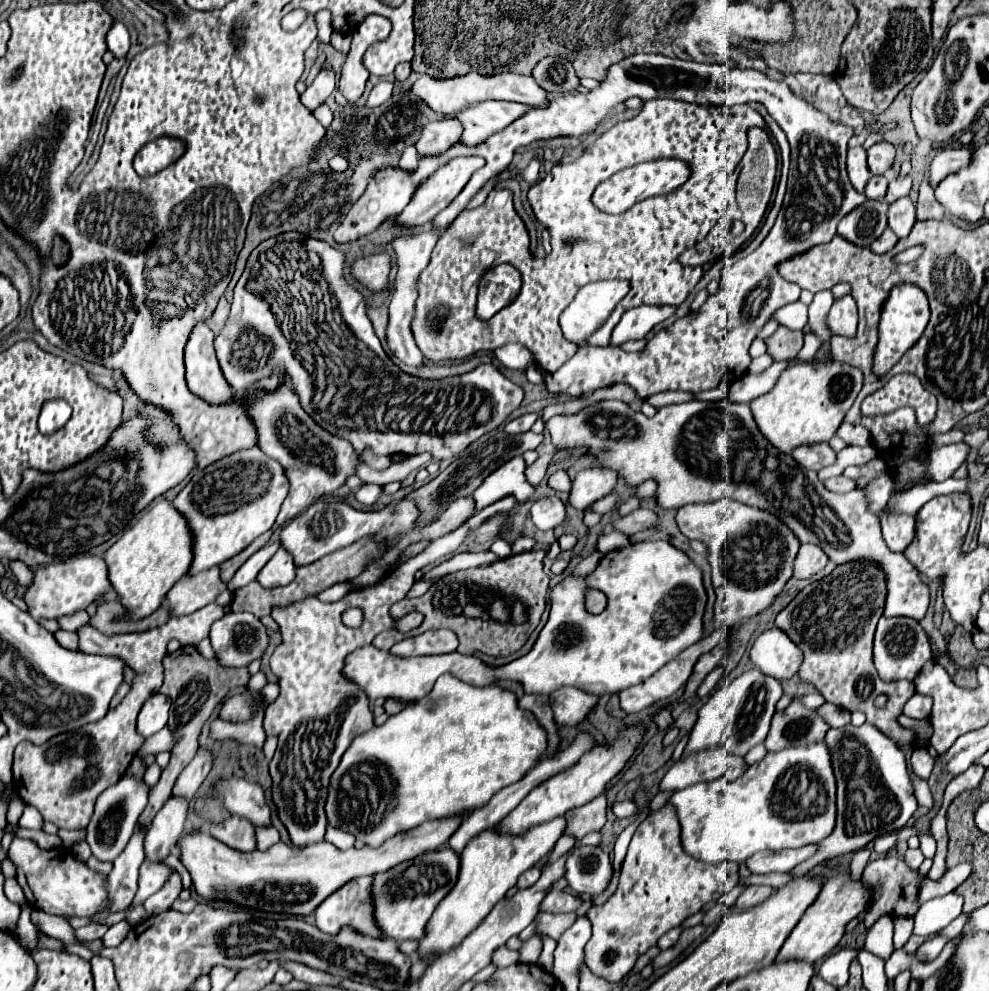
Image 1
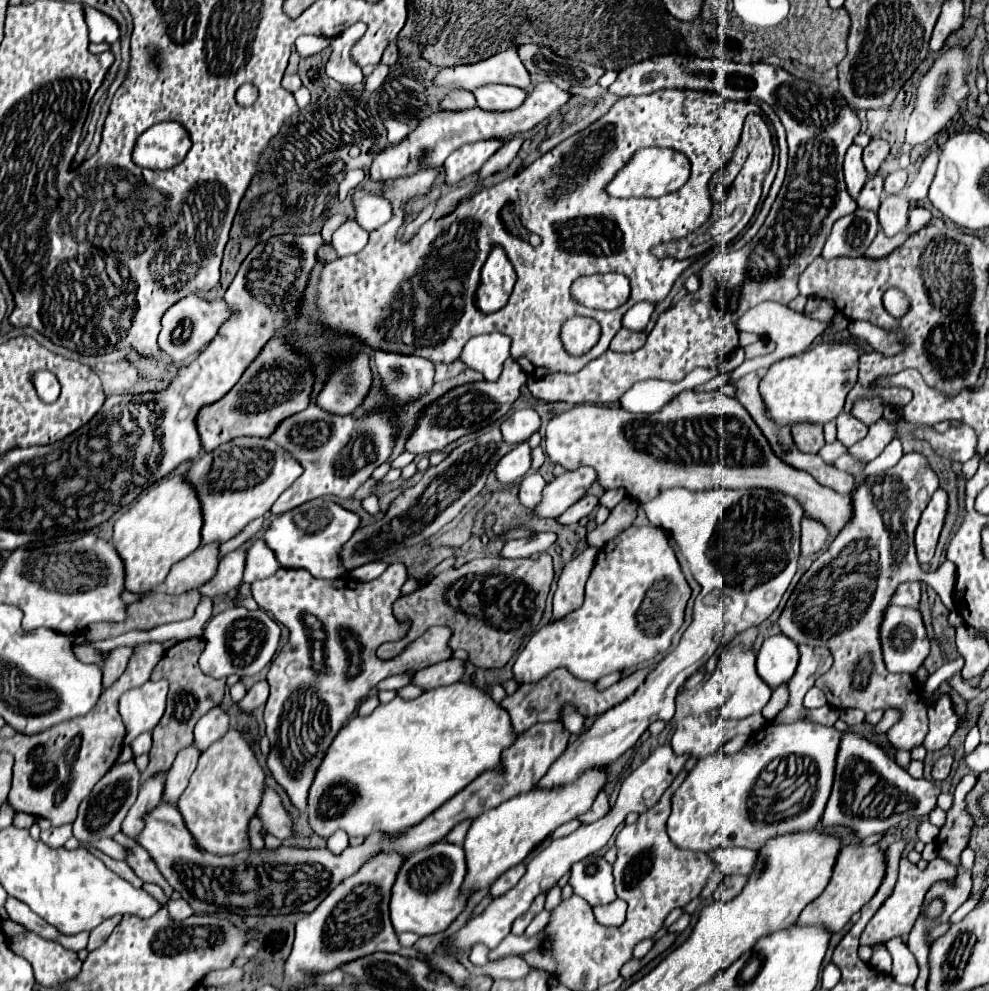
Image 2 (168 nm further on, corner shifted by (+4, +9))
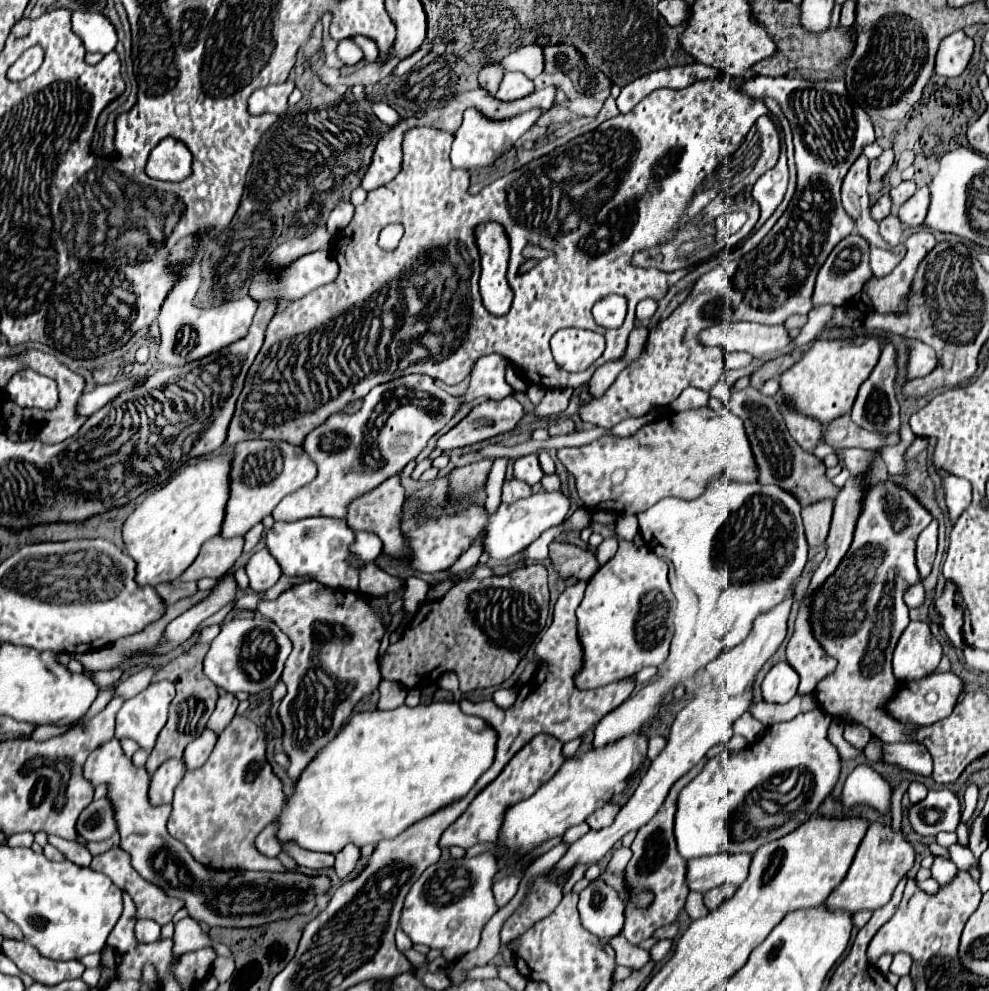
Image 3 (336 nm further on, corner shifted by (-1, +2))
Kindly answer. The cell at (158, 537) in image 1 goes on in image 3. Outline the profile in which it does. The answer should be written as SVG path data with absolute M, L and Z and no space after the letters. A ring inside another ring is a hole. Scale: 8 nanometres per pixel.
M229 455L199 459L177 477L157 487L147 499L125 519L123 543L137 563L135 581L139 587L171 583L195 561L201 545L219 535L221 517L225 515L229 487Z

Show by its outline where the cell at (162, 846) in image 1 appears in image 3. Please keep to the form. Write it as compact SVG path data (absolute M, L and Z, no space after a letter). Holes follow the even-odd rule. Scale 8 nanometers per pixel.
M205 729L195 741L191 741L187 747L185 747L185 753L183 753L183 763L185 763L185 769L189 771L195 771L199 769L201 765L205 765L209 753L213 751L215 747L215 741L217 741L217 735L209 729Z

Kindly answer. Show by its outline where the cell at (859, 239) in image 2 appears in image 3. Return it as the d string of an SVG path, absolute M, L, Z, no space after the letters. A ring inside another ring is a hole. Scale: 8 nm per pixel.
M851 233L847 235L843 241L839 241L839 245L831 251L831 255L827 257L827 261L823 263L819 275L817 275L817 283L815 283L815 293L813 293L813 305L825 305L825 303L833 303L833 305L843 305L847 303L851 297L855 297L865 281L871 277L871 267L869 267L869 243L859 235L859 233Z

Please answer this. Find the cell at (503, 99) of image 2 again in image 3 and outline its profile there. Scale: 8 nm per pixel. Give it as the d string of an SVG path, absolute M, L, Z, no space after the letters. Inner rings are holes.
M507 73L503 81L499 83L499 91L495 93L495 99L499 101L517 101L533 93L533 81L529 81L521 73Z

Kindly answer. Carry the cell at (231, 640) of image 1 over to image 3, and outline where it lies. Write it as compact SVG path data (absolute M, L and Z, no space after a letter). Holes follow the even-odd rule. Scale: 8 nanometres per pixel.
M259 615L253 619L231 619L221 625L221 633L213 639L211 649L205 655L205 675L227 693L261 693L275 687L289 653L291 641L275 623L263 621Z

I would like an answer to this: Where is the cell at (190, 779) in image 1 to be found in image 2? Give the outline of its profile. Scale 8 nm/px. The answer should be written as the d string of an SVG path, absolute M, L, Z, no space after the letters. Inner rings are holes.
M214 706L196 724L194 744L200 750L206 750L212 742L216 742L220 736L224 736L226 730L228 730L228 714L220 706Z

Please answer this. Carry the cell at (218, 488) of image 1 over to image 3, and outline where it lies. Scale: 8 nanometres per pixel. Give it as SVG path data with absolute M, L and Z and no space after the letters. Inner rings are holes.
M241 441L233 447L229 473L229 501L221 525L221 537L243 537L253 525L261 523L279 501L311 483L317 475L315 463L301 447L281 441Z

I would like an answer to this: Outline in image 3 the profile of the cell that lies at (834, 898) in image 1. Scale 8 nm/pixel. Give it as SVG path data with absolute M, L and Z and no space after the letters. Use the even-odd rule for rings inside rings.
M881 823L871 825L855 853L855 859L853 859L851 869L847 871L845 879L825 901L827 909L829 911L841 909L847 913L857 913L861 909L875 911L875 909L883 907L889 901L889 897L893 895L901 877L905 873L909 873L909 869L913 867L913 861L915 861L915 851L905 841L903 833L893 831L889 825L881 825Z

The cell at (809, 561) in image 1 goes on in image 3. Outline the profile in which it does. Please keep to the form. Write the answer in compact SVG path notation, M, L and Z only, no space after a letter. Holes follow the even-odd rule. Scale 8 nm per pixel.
M819 501L803 507L801 517L805 523L805 535L809 547L819 547L825 543L829 533L831 513L833 513L833 501Z

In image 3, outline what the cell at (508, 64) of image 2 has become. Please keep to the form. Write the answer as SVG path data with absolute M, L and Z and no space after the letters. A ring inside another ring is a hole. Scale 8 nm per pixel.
M527 45L521 47L513 53L509 53L505 59L499 61L503 71L519 71L529 79L535 79L541 71L543 71L543 55L541 55L541 47L537 45Z

